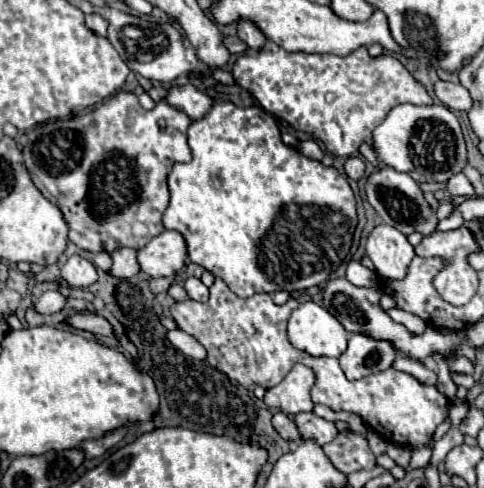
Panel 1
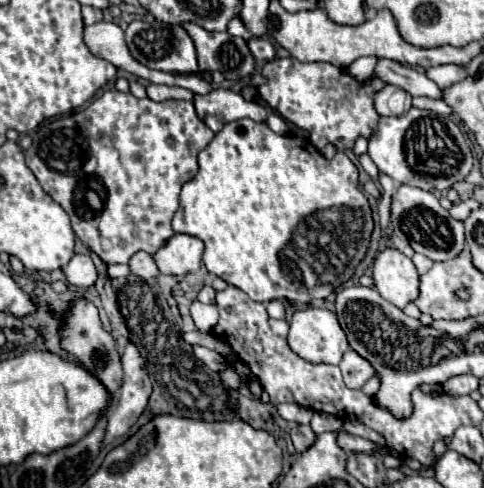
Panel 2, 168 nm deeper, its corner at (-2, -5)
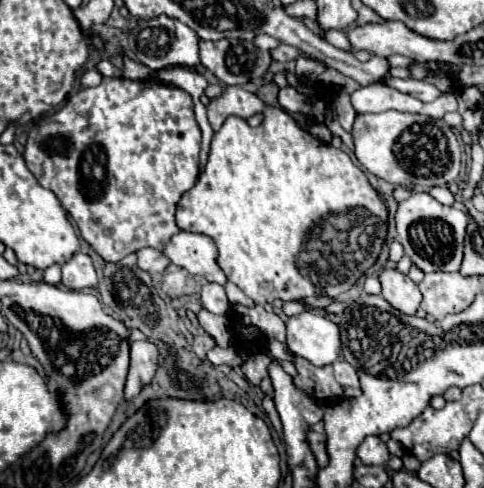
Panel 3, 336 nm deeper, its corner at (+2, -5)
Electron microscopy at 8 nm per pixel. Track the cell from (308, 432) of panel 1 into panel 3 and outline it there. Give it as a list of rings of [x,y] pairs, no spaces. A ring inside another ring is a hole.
[[[366,437],[362,447],[358,447],[358,457],[364,465],[386,465],[392,455],[380,437]]]

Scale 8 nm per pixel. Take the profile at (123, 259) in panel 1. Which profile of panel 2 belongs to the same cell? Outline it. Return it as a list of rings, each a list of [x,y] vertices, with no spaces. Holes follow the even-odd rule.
[[[138,251],[136,255],[132,255],[130,261],[128,261],[128,267],[130,267],[130,273],[140,277],[140,279],[150,279],[150,277],[158,277],[160,275],[152,255],[148,255],[144,251]]]

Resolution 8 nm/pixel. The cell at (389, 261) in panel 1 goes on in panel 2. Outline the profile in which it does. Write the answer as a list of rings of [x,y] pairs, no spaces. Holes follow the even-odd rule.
[[[394,247],[376,255],[372,277],[378,293],[400,309],[418,297],[418,271],[412,259]]]

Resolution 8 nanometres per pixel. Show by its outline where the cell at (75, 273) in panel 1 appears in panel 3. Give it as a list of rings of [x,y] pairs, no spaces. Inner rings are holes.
[[[76,253],[62,265],[62,285],[68,289],[90,289],[98,285],[92,259],[84,253]]]

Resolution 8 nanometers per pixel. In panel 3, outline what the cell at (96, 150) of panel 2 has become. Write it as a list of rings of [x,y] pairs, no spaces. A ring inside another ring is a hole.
[[[104,77],[98,87],[78,91],[56,113],[42,117],[30,129],[24,161],[40,185],[50,189],[74,217],[92,249],[108,263],[118,263],[144,247],[162,251],[170,237],[180,231],[174,223],[174,211],[182,193],[190,191],[198,179],[200,137],[192,97],[180,87]]]

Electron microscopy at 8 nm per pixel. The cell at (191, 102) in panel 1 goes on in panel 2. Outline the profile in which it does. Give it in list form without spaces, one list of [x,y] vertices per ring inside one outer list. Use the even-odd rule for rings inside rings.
[[[214,89],[206,95],[194,95],[194,107],[198,117],[216,133],[224,123],[236,121],[242,117],[250,117],[256,123],[264,123],[268,113],[262,105],[254,101],[246,101],[242,95],[232,93],[228,89]]]

